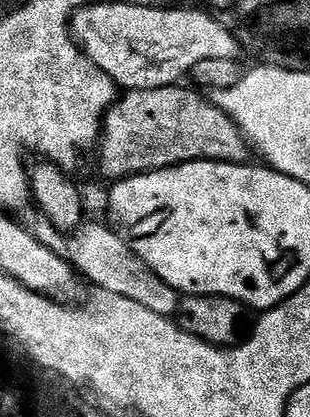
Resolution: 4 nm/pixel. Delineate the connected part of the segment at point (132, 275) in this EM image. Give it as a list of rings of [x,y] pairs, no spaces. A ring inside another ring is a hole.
[[[44,216],[37,218],[35,226],[33,225],[35,238],[41,240],[45,248],[57,252],[57,256],[66,258],[86,281],[88,278],[92,282],[92,287],[108,290],[117,296],[125,296],[125,300],[134,300],[136,304],[142,304],[144,308],[157,312],[157,316],[175,318],[178,315],[181,301],[179,291],[165,284],[165,280],[157,276],[157,272],[150,270],[110,225],[107,227],[99,222],[88,221],[68,237],[48,218]]]

